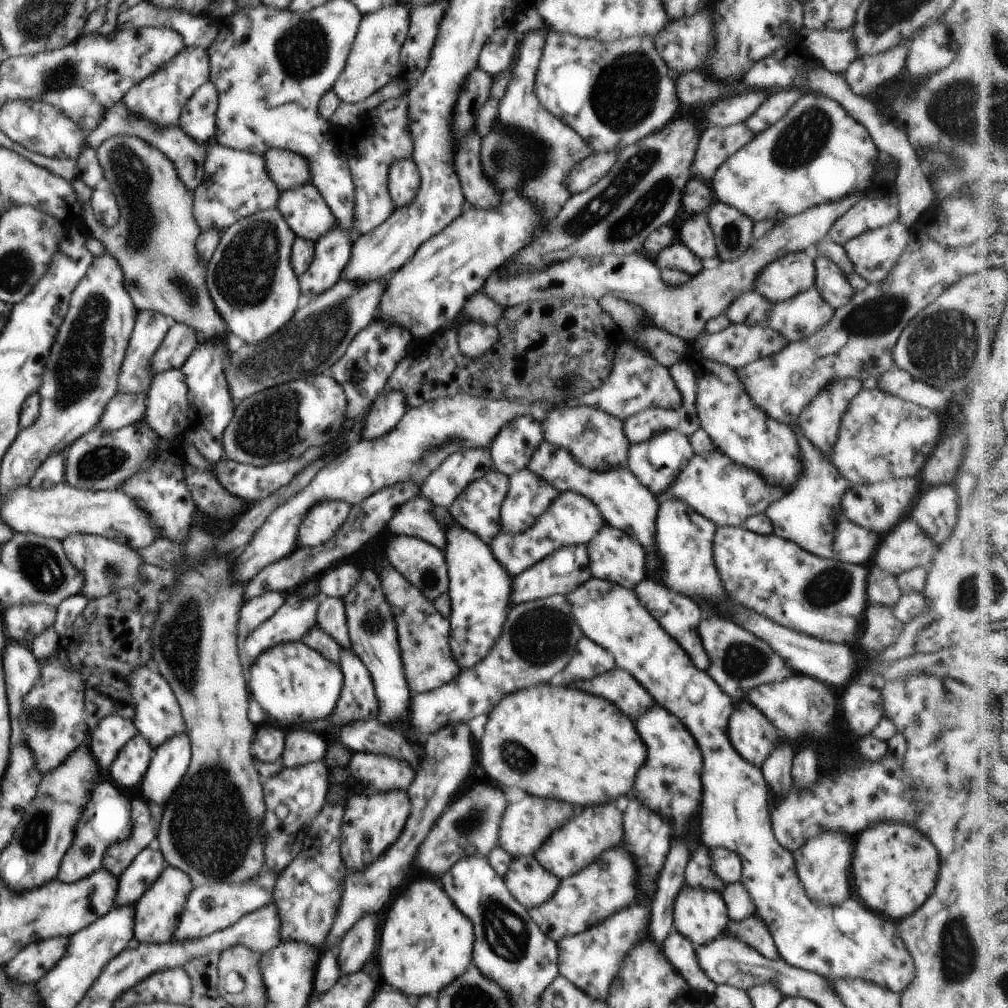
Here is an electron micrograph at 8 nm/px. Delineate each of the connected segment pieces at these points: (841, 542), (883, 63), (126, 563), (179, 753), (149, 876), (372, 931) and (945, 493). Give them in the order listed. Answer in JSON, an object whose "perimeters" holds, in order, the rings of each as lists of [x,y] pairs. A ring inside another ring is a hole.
{"perimeters":[[[[841,517],[833,532],[835,558],[845,563],[866,564],[879,545],[879,538],[875,532]]],[[[907,39],[886,52],[853,60],[844,76],[852,92],[858,96],[872,96],[884,86],[884,82],[892,82],[905,67],[905,54],[910,41]]],[[[73,534],[67,536],[61,543],[68,560],[85,576],[80,595],[87,596],[90,600],[99,599],[108,596],[109,592],[132,586],[138,578],[141,564],[144,563],[133,548],[105,536]]],[[[186,734],[168,739],[154,749],[150,766],[143,776],[142,796],[158,816],[181,784],[191,761],[191,744]]],[[[155,845],[142,849],[119,876],[115,904],[130,907],[150,888],[166,868],[166,858]]],[[[368,915],[357,922],[336,945],[336,956],[344,976],[353,975],[365,968],[376,946],[376,918]]],[[[953,484],[934,485],[923,492],[909,517],[914,519],[938,548],[957,526],[959,494]]]]}

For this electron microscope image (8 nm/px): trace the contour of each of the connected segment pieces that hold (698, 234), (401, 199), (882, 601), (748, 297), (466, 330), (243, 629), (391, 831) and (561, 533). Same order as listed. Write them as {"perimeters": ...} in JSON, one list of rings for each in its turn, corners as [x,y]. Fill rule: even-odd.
{"perimeters":[[[[704,212],[690,216],[682,222],[680,238],[696,256],[700,256],[702,262],[716,256],[716,240]]],[[[402,160],[389,168],[390,196],[396,208],[410,204],[420,188],[420,172],[412,160]]],[[[876,566],[869,571],[866,583],[868,604],[893,607],[900,600],[901,595],[894,575],[880,571]]],[[[755,288],[740,295],[736,304],[732,303],[728,307],[726,316],[732,322],[747,325],[766,324],[769,313],[773,309],[773,302],[762,296]]],[[[464,324],[457,337],[461,351],[471,359],[480,359],[498,342],[499,330],[484,324]]],[[[266,592],[258,598],[244,602],[240,609],[240,622],[237,624],[237,639],[244,642],[249,634],[252,634],[270,616],[274,616],[284,602],[286,599],[278,592]]],[[[390,792],[390,794],[378,794],[364,800],[364,796],[350,796],[350,804],[346,804],[346,824],[342,824],[342,839],[340,841],[342,860],[350,872],[362,872],[368,868],[376,858],[380,858],[402,834],[404,824],[408,820],[412,806],[404,792]]],[[[564,491],[553,500],[553,503],[538,517],[538,520],[524,532],[500,533],[489,544],[494,558],[511,576],[533,567],[554,551],[562,547],[586,546],[606,524],[596,505],[584,495],[574,491]]]]}

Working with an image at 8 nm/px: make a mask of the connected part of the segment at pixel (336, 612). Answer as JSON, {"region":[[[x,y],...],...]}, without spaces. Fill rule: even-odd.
{"region":[[[319,593],[317,626],[327,632],[342,649],[350,649],[347,612],[343,599],[329,597]]]}

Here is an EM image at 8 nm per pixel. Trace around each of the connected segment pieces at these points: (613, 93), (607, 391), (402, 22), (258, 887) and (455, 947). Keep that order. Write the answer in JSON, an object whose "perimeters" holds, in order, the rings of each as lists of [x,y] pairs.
{"perimeters":[[[[550,32],[536,74],[535,91],[541,105],[578,132],[594,152],[608,152],[642,140],[664,128],[678,110],[674,72],[670,78],[668,66],[654,48],[651,36],[633,36],[606,44],[586,37]]],[[[624,338],[615,354],[610,376],[602,386],[583,394],[580,403],[607,412],[621,421],[646,409],[677,409],[681,404],[681,394],[668,370],[662,368],[662,365],[658,366],[652,356],[644,356],[644,352],[644,348],[633,347],[632,342]]],[[[394,4],[366,13],[350,49],[346,64],[333,84],[333,91],[341,101],[362,102],[377,90],[403,74],[400,51],[405,43],[410,24],[410,14],[404,4]]],[[[266,867],[258,869],[258,877],[244,883],[208,883],[193,887],[188,895],[185,907],[181,912],[178,926],[175,928],[173,940],[183,943],[189,940],[204,938],[215,932],[231,927],[245,914],[258,910],[273,902],[273,890],[278,873],[269,871]]],[[[420,880],[410,884],[390,906],[384,928],[382,928],[382,936],[380,936],[380,966],[382,966],[382,976],[384,980],[396,988],[402,990],[406,996],[416,996],[416,1000],[420,996],[436,997],[444,986],[452,984],[458,974],[462,974],[470,960],[472,960],[472,944],[474,944],[474,930],[472,930],[472,922],[460,912],[456,910],[456,906],[450,902],[450,898],[444,894],[444,890],[440,886],[436,886],[430,880]]]]}

